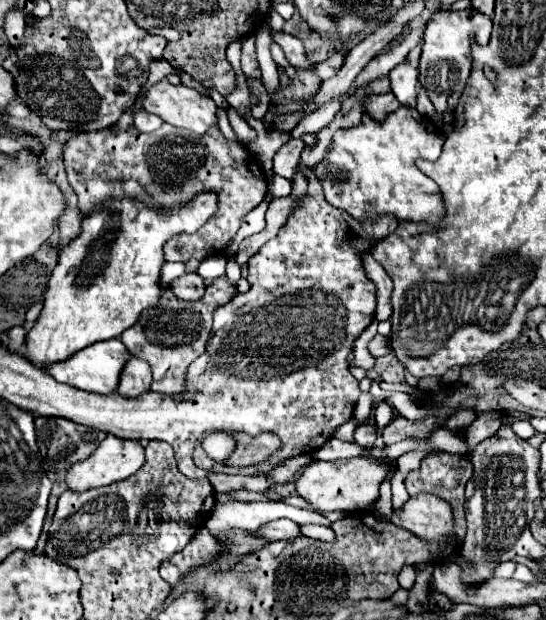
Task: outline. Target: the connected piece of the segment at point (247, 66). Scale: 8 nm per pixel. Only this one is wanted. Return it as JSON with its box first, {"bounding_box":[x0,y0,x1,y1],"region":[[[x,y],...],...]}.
{"bounding_box":[241,35,261,81],"region":[[[247,35],[241,39],[243,43],[243,49],[241,49],[241,71],[245,73],[247,81],[257,81],[261,77],[261,71],[259,71],[259,63],[257,63],[257,57],[255,57],[255,39],[253,35]]]}

